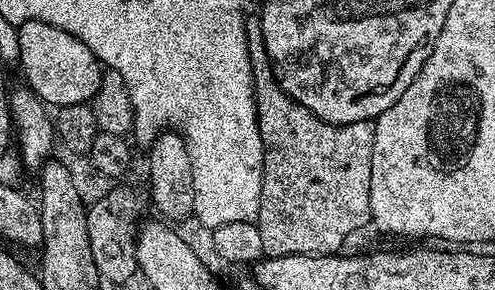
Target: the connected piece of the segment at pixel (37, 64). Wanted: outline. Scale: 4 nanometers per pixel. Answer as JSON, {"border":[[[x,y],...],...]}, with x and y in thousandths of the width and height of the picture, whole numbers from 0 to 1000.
{"border":[[[59,69],[36,79],[38,103],[38,228],[46,238],[44,279],[97,369],[117,372],[139,359],[182,355],[184,334],[204,290],[210,231],[200,197],[156,124],[139,124],[123,97],[107,83],[91,83],[83,69]]]}

